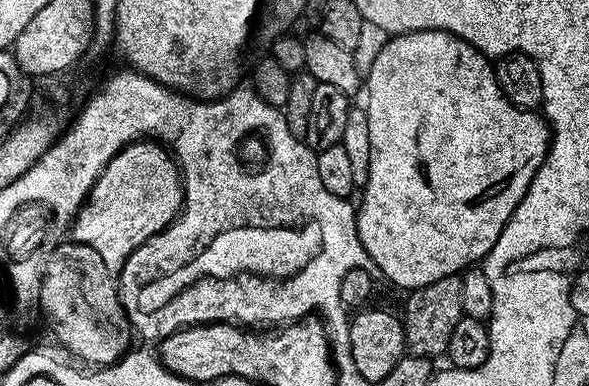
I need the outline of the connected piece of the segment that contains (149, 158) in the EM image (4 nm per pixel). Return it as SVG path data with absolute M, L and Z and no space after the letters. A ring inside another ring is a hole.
M133 140L101 167L97 181L71 223L71 238L87 244L87 248L95 248L103 264L119 272L148 238L154 238L180 214L182 205L183 178L174 155L156 141Z

